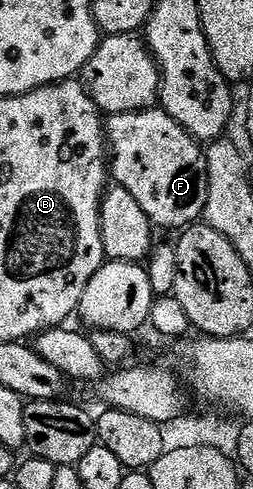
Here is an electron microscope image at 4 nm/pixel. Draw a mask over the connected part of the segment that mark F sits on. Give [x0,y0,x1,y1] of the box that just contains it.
[105,108,207,232]

